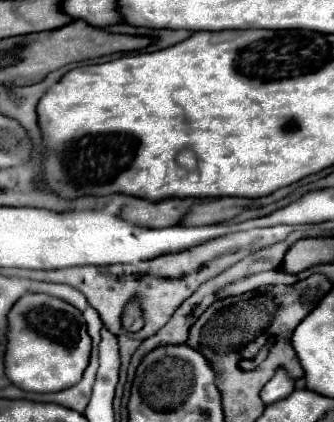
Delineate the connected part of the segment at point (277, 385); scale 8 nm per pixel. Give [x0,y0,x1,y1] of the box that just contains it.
[261,369,293,405]

